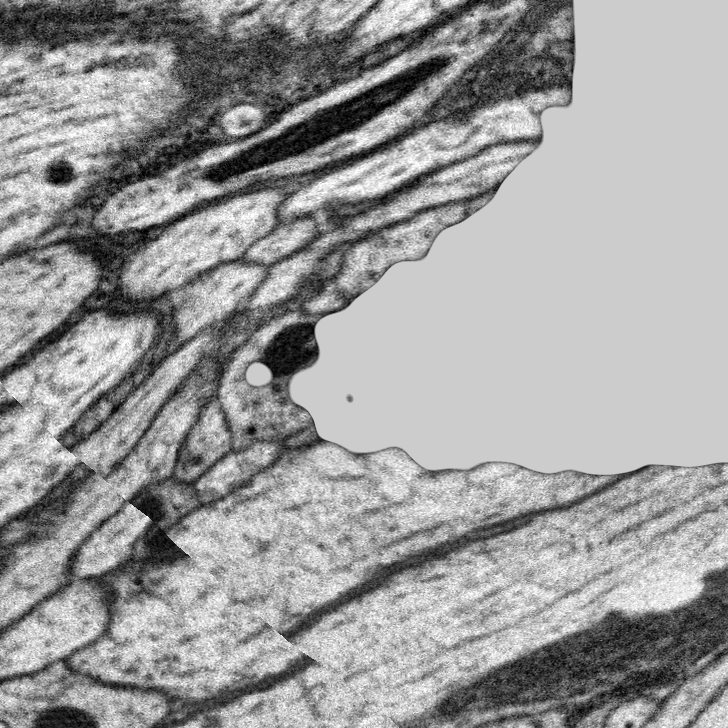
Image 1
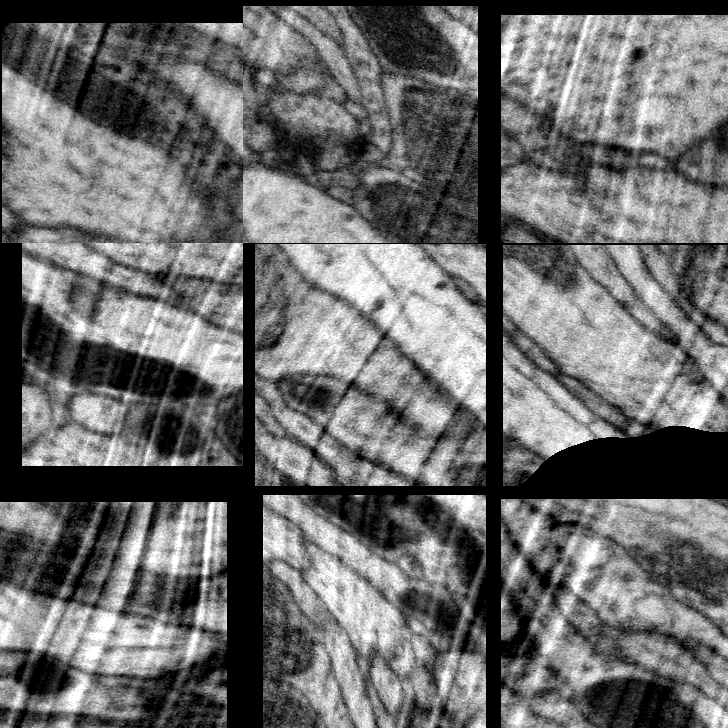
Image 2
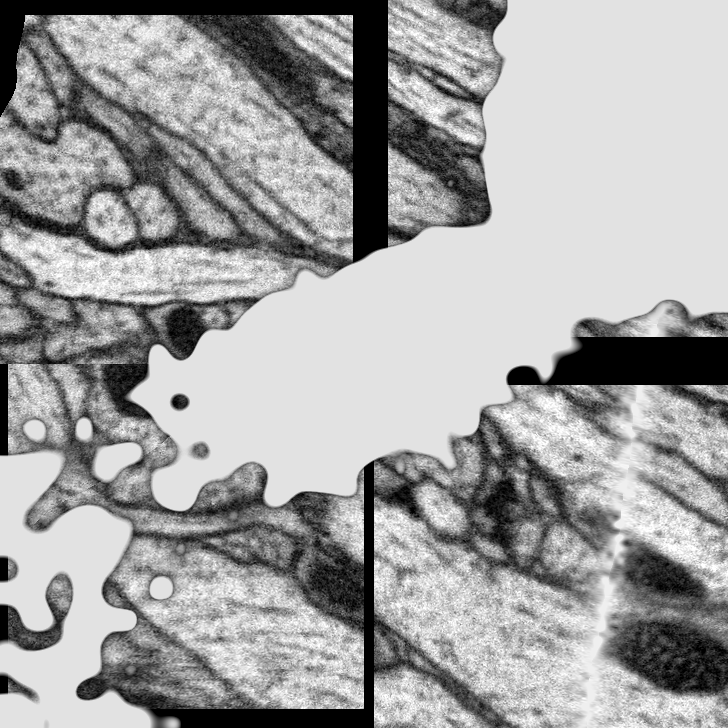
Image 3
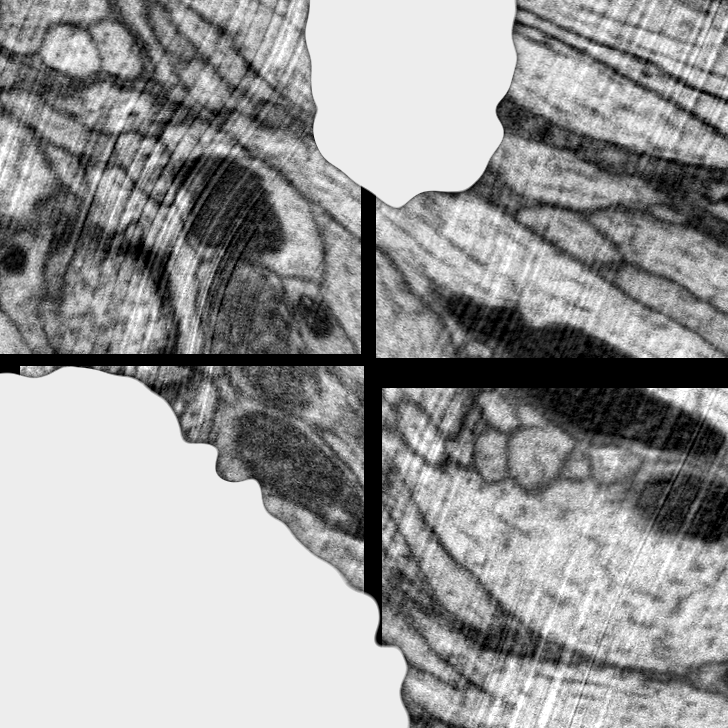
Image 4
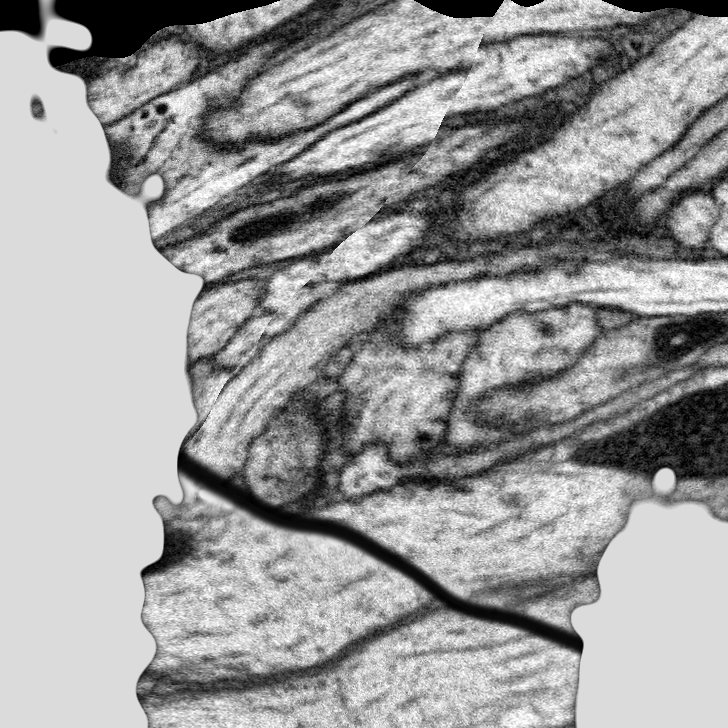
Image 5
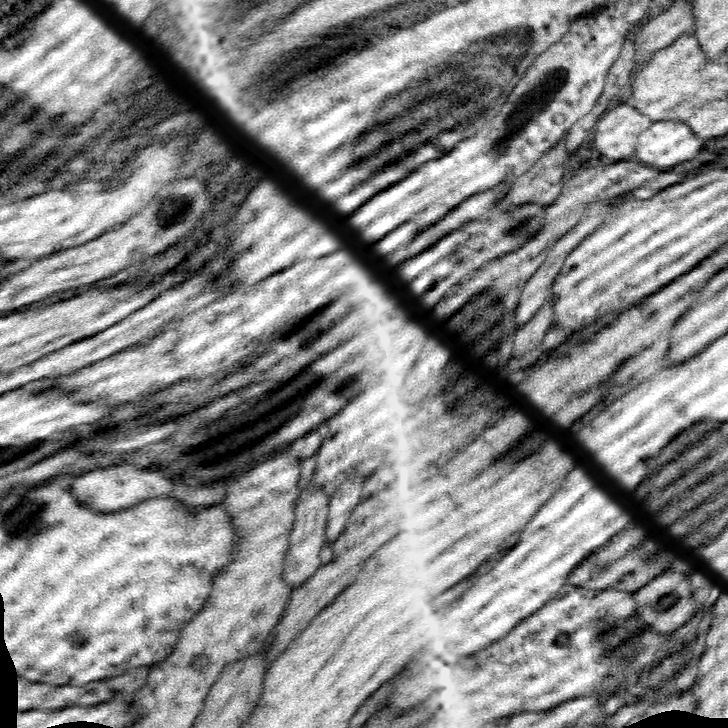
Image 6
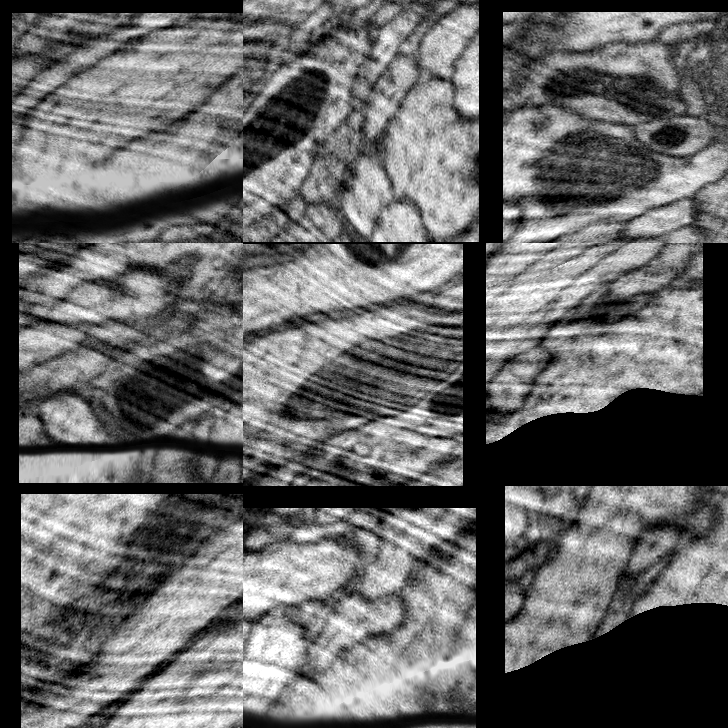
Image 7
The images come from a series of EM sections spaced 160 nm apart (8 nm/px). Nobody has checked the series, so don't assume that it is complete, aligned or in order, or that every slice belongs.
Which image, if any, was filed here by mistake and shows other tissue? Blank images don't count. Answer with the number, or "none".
none

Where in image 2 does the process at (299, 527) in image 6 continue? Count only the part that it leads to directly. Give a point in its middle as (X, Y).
(425, 691)

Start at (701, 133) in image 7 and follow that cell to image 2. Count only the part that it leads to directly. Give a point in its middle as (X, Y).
(362, 427)

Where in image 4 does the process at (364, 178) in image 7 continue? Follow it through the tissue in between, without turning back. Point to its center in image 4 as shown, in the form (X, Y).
(119, 55)

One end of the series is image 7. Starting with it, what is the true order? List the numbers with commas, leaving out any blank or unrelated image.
7, 6, 2, 4, 3, 5, 1

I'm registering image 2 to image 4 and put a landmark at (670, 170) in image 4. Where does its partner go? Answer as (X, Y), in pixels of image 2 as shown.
(45, 659)

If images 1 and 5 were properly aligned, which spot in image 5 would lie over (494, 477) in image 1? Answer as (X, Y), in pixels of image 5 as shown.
(502, 542)

